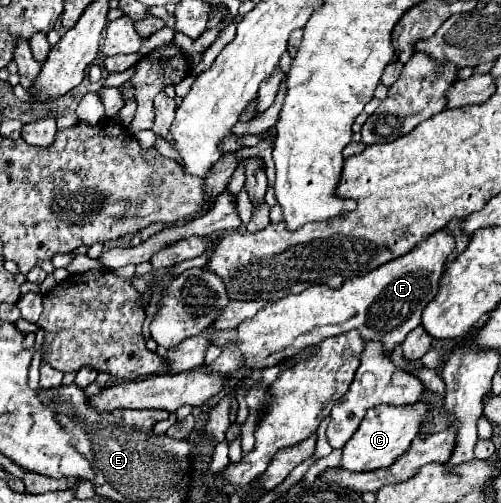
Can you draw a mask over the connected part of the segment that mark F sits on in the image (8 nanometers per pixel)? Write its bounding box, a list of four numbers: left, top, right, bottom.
[209,231,453,375]

